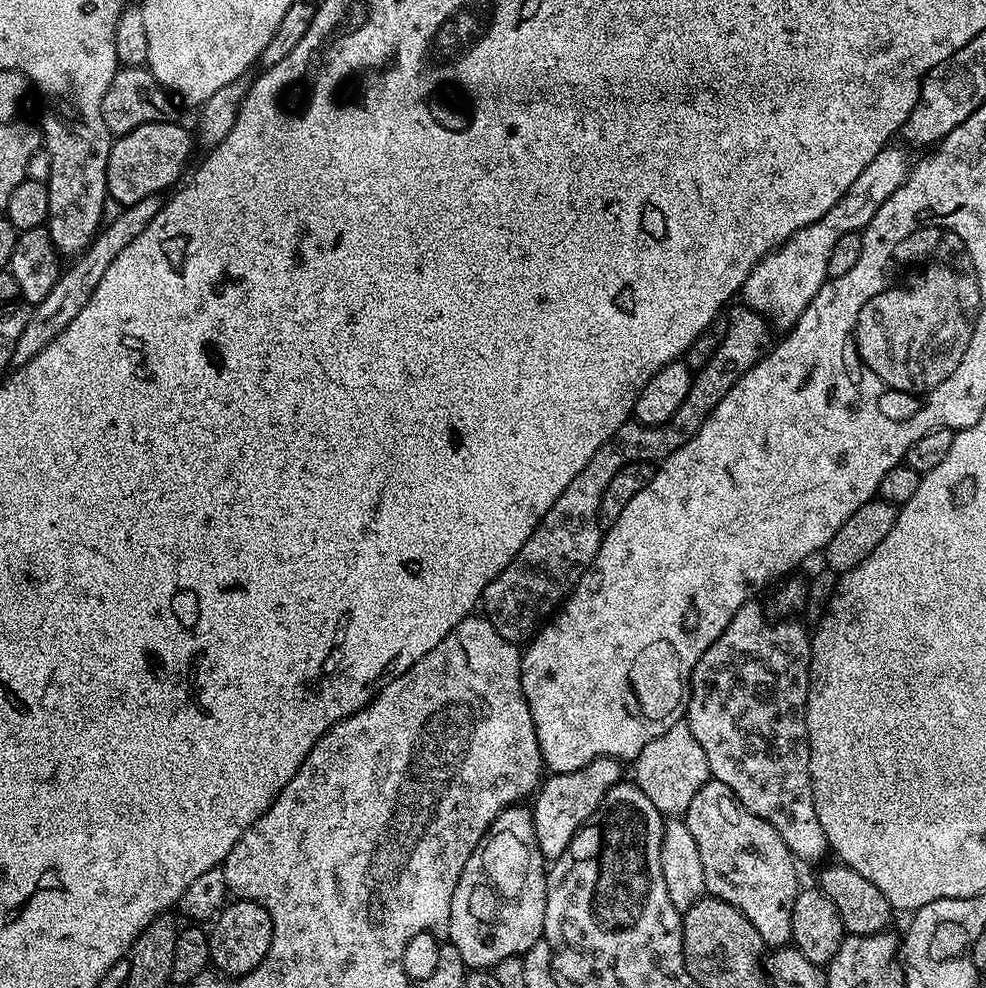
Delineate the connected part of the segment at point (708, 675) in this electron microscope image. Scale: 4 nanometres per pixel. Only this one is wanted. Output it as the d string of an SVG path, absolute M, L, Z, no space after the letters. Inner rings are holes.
M744 602L744 603L741 603L741 605L740 605L740 609L739 609L739 610L738 610L738 614L734 614L734 615L733 615L733 616L732 616L732 617L731 617L731 618L730 618L730 622L729 622L729 623L728 623L728 624L726 624L726 625L724 625L724 629L723 629L723 630L721 630L721 632L720 632L720 633L719 633L719 634L718 634L718 635L717 635L717 637L716 637L716 639L715 639L715 640L713 640L713 641L711 641L711 643L709 643L709 646L708 646L708 649L707 649L707 650L706 650L706 654L702 654L702 655L701 655L701 656L700 656L700 657L699 657L699 658L698 658L698 662L697 662L697 663L696 663L696 664L694 664L694 665L693 665L693 666L692 666L692 691L691 691L691 692L689 692L689 693L688 693L688 695L687 695L687 697L686 697L686 723L688 723L688 725L689 725L689 726L690 726L690 730L691 730L691 731L692 731L692 733L693 733L693 734L694 734L694 738L698 738L698 746L702 746L702 751L704 751L704 753L706 753L706 762L707 762L707 763L708 763L708 771L709 771L709 773L710 773L710 776L711 776L711 779L713 779L713 780L717 780L717 781L718 781L718 782L722 782L722 783L723 783L723 784L725 784L725 785L726 785L726 786L730 786L730 790L731 790L731 791L732 791L732 793L733 793L733 794L734 794L734 795L735 795L735 796L736 796L736 801L738 801L738 803L740 803L740 804L741 804L741 806L743 806L743 807L744 807L744 808L745 808L745 809L746 809L746 810L750 810L750 814L754 814L754 815L755 815L755 816L757 816L757 817L758 817L758 818L762 818L762 819L763 819L763 820L765 820L765 821L766 821L766 822L770 822L770 826L774 826L774 830L778 830L778 834L779 834L779 835L780 835L780 837L781 837L781 838L782 838L782 842L786 842L786 846L787 846L787 847L788 847L788 848L789 848L789 849L790 849L790 851L792 851L792 854L793 854L793 857L795 857L795 859L796 859L796 860L797 860L797 861L800 861L800 862L803 862L803 860L805 860L805 862L806 862L806 863L808 863L808 864L812 864L812 863L814 863L814 862L815 862L815 860L820 860L820 859L822 859L822 858L823 858L823 856L824 856L824 855L826 855L826 854L827 854L827 855L829 855L829 852L830 852L830 849L829 849L829 847L828 847L828 839L827 839L827 838L826 838L826 834L825 834L825 833L824 833L824 831L823 831L823 830L822 830L822 822L818 822L818 814L817 814L817 813L816 813L816 811L815 811L815 810L814 810L814 794L813 794L813 793L812 793L812 775L811 775L811 774L810 774L810 742L809 742L809 741L808 741L808 731L807 731L807 730L806 730L806 702L807 702L807 701L808 701L808 675L809 675L809 674L810 674L810 658L811 658L811 657L812 657L812 637L811 637L811 635L810 635L810 632L809 632L809 629L807 629L807 630L806 630L806 629L804 629L804 628L803 628L803 626L802 626L802 625L800 625L800 624L795 624L795 622L794 622L794 621L795 621L795 619L792 619L792 618L772 618L772 619L776 619L776 620L768 620L768 616L769 616L769 613L768 613L768 612L767 612L767 611L766 611L766 608L765 608L765 612L766 612L766 613L764 613L764 608L763 608L763 606L762 606L762 605L760 605L760 604L756 604L756 603L760 603L760 602Z

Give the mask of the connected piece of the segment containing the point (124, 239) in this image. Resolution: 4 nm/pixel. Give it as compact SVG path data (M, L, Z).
M147 196L142 198L142 202L121 207L120 213L101 227L88 247L69 263L73 264L61 271L60 277L54 282L54 290L50 290L50 294L46 294L46 298L42 298L42 302L38 302L29 311L26 326L18 338L18 346L14 346L13 365L19 366L34 358L34 354L44 350L66 326L70 326L70 322L74 322L74 318L78 318L78 310L82 310L82 306L90 302L90 294L94 294L98 282L102 282L102 274L106 274L110 262L114 262L114 258L118 258L118 254L122 254L122 250L126 250L126 246L130 246L130 242L134 242L134 238L138 238L138 234L142 234L146 226L150 226L161 203L160 196Z

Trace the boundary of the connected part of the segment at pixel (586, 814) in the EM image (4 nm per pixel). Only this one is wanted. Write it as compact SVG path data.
M605 754L597 760L589 760L586 766L573 768L571 772L549 775L552 777L549 780L547 777L539 785L534 796L536 805L531 805L530 811L538 838L538 850L544 855L545 861L555 862L564 853L576 831L596 813L602 798L615 784L621 783L620 768L621 761Z

